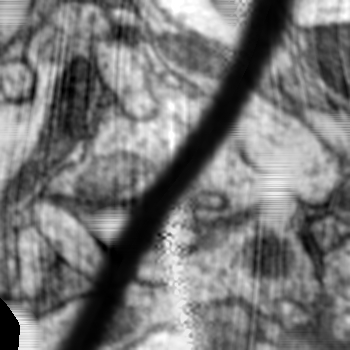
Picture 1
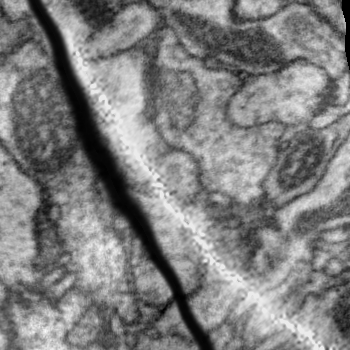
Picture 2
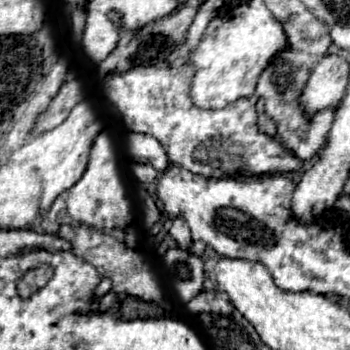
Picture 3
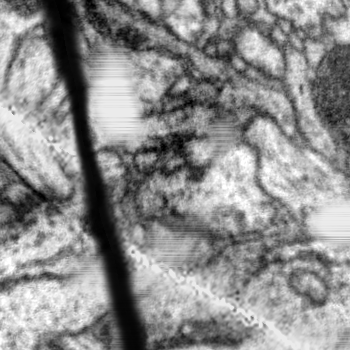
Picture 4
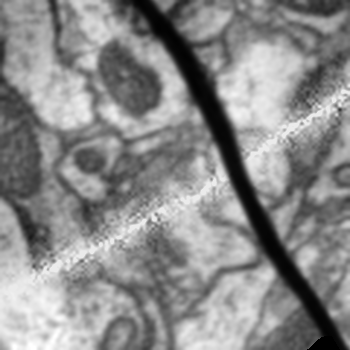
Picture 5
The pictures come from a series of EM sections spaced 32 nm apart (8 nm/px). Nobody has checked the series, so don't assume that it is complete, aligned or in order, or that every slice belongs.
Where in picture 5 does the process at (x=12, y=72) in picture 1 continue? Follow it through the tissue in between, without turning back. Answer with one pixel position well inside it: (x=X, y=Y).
(x=203, y=20)

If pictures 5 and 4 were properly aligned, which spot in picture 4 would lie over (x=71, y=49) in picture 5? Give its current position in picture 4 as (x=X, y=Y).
(x=73, y=263)

